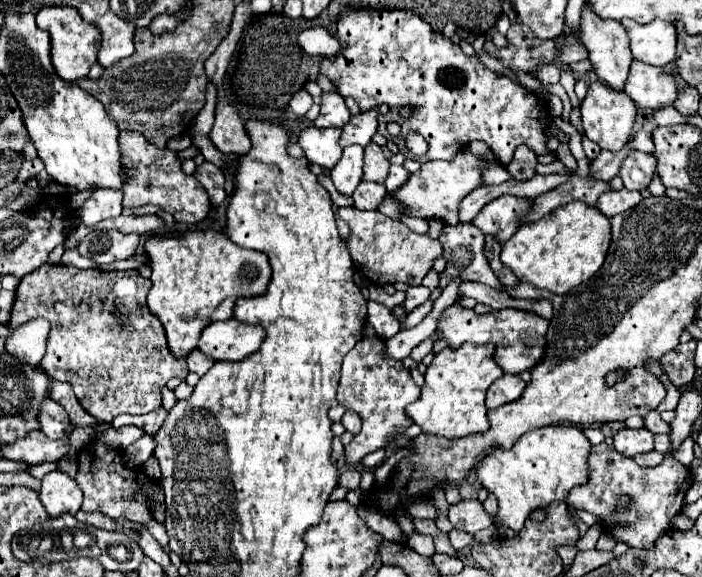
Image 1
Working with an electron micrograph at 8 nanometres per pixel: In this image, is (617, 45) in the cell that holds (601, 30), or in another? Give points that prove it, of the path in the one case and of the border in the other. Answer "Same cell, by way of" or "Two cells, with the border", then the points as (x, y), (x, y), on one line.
Same cell, by way of (622, 38)

